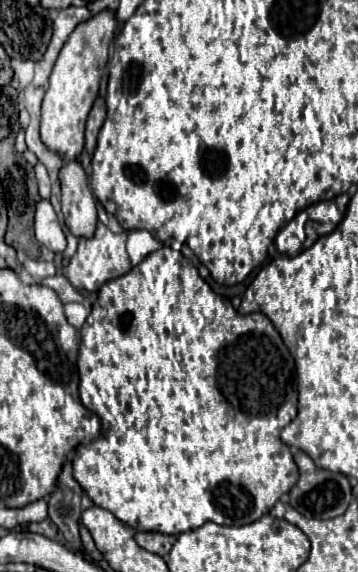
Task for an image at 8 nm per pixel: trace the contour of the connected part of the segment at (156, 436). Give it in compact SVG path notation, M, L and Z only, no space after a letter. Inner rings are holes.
M161 247L149 253L137 267L129 273L107 281L99 287L97 301L93 304L91 315L79 331L79 350L77 369L79 371L79 393L83 405L97 413L101 419L101 441L79 445L73 459L73 477L79 481L83 491L93 499L95 505L111 511L117 519L137 531L157 531L165 535L179 535L201 527L207 521L219 525L247 525L263 517L273 509L283 493L299 479L297 465L289 447L281 441L281 415L295 417L297 391L293 395L293 383L297 383L293 357L289 355L285 343L281 341L277 329L263 313L239 315L231 302L216 294L197 273L197 269L175 249Z

